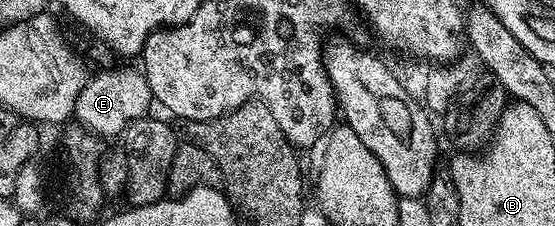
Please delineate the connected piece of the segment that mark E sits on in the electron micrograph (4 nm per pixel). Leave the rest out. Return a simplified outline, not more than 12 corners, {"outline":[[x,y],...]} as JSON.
{"outline":[[106,69],[87,78],[75,120],[121,136],[154,101],[145,74]]}

